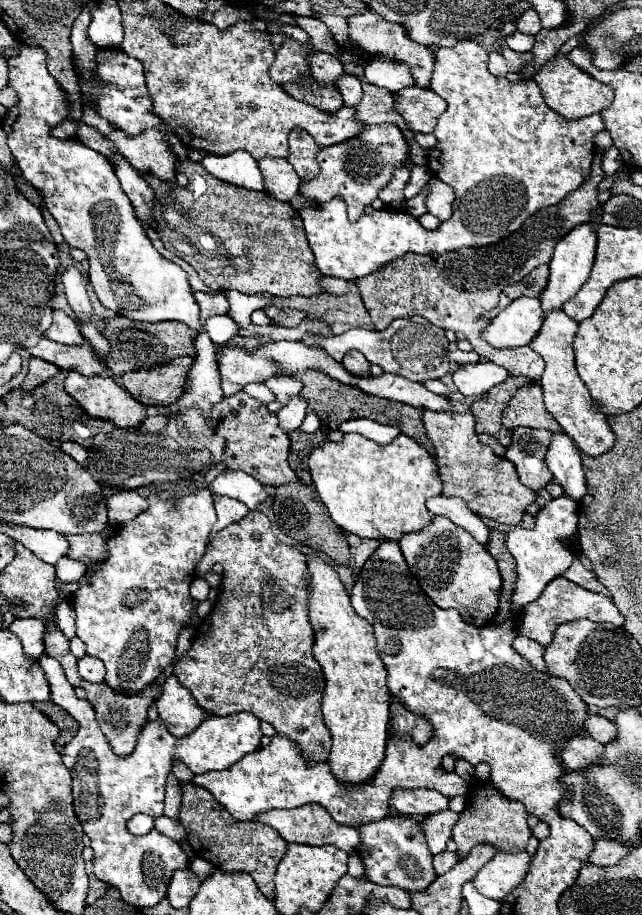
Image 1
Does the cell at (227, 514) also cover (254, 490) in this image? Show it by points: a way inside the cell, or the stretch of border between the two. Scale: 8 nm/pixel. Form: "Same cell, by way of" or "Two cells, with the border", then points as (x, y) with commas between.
Two cells, with the border (211, 492), (214, 492), (216, 495), (226, 496), (241, 501), (250, 510)

